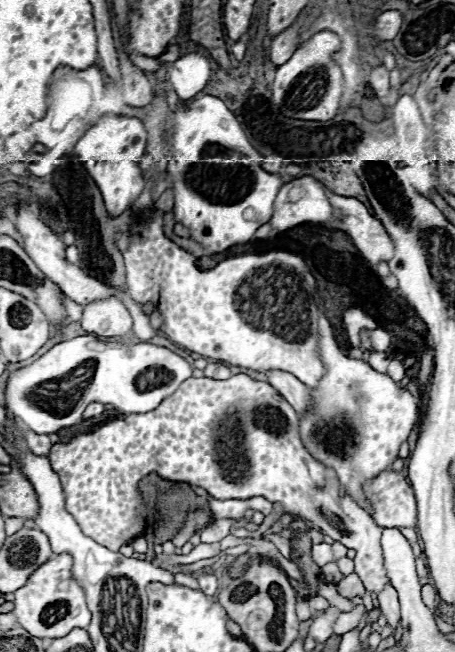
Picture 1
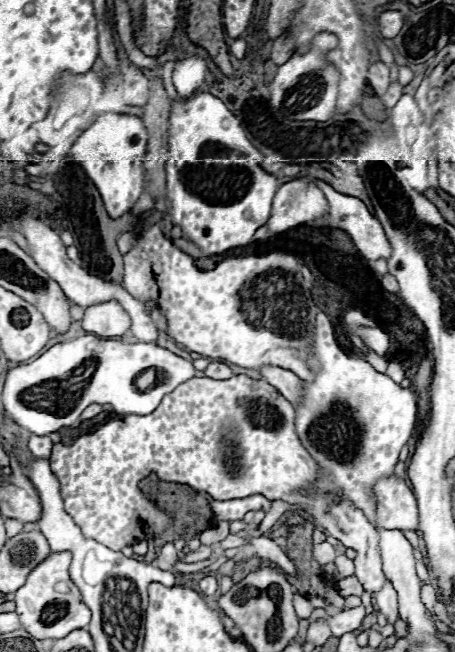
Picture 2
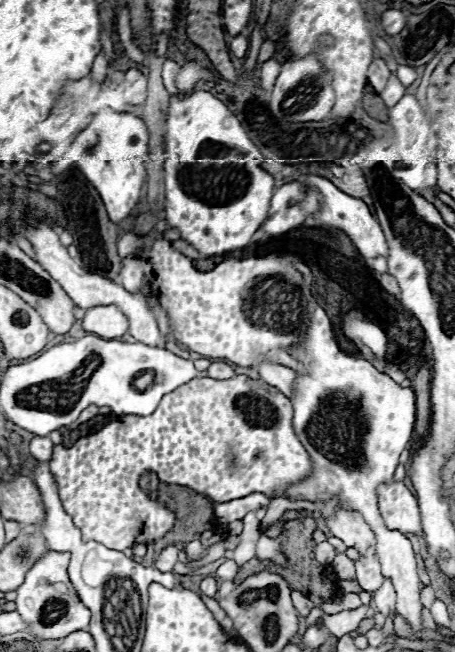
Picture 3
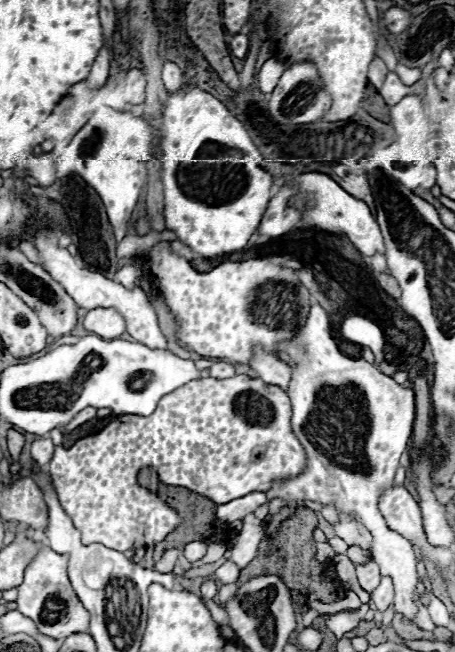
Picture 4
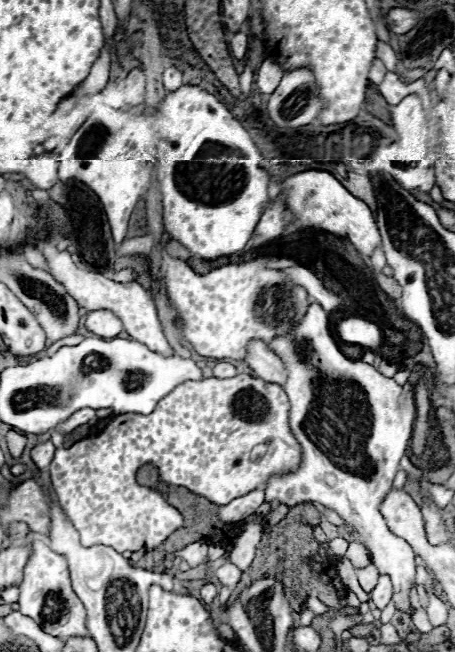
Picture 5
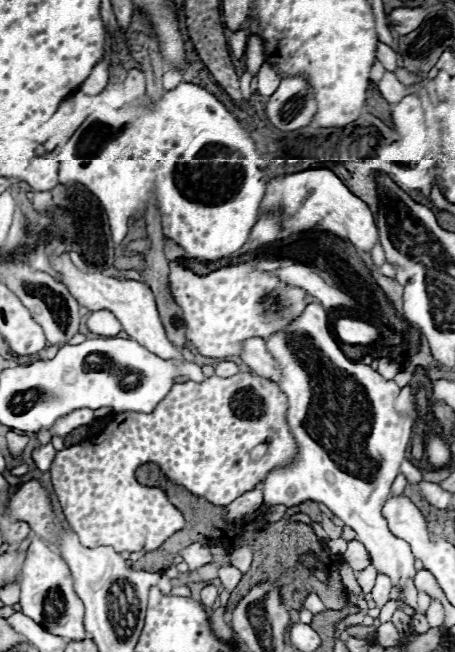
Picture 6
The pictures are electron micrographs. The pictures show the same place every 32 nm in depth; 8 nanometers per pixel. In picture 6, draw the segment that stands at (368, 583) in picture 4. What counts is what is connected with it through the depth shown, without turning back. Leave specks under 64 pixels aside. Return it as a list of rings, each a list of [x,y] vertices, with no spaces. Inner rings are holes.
[[[368,566],[366,570],[360,570],[360,572],[356,572],[356,574],[358,574],[358,582],[360,582],[360,586],[362,586],[364,594],[368,594],[368,592],[372,590],[372,586],[374,586],[376,576],[378,576],[376,568],[374,568],[374,566]]]

